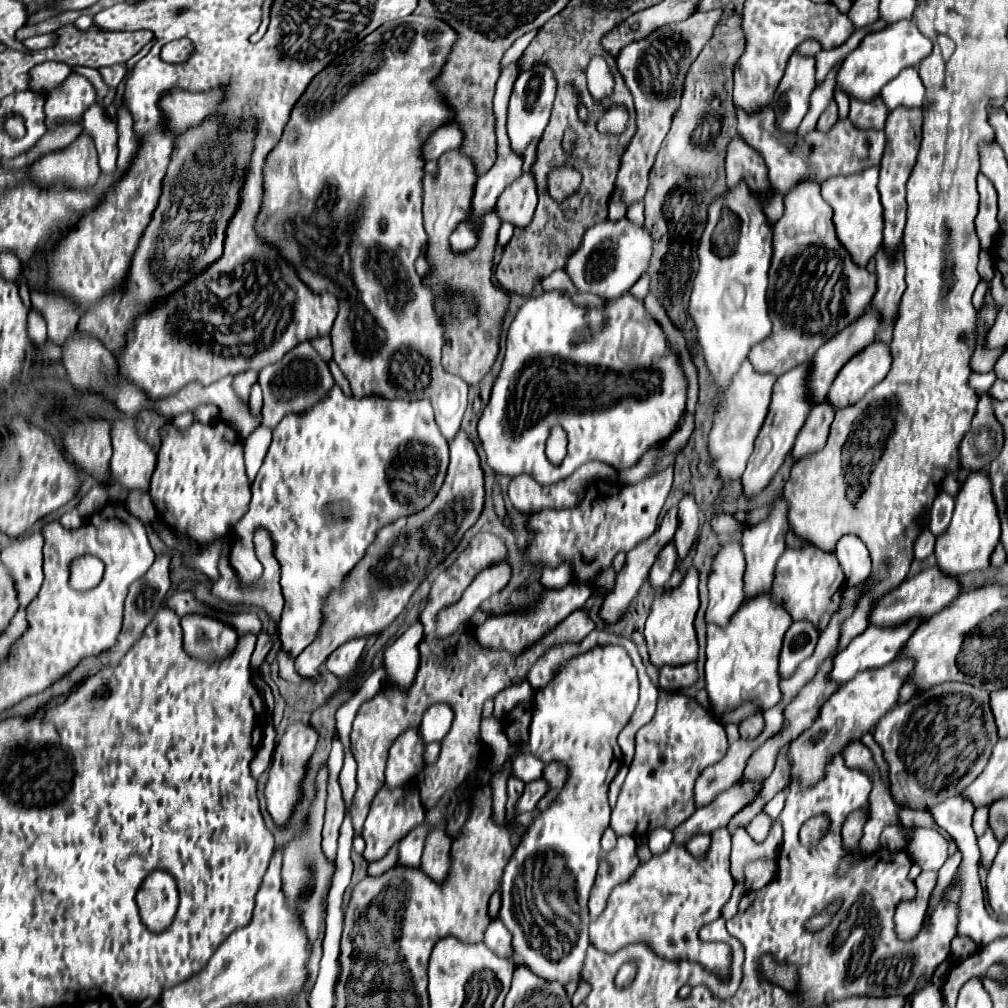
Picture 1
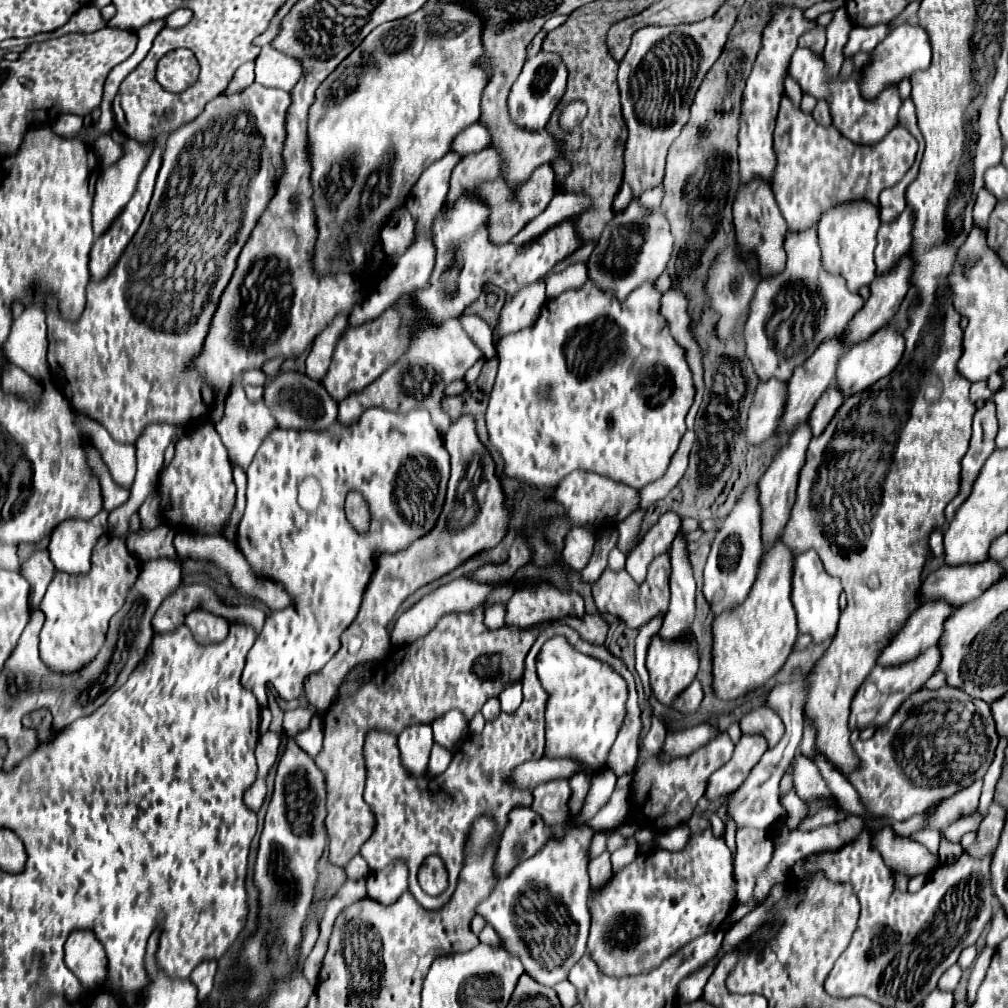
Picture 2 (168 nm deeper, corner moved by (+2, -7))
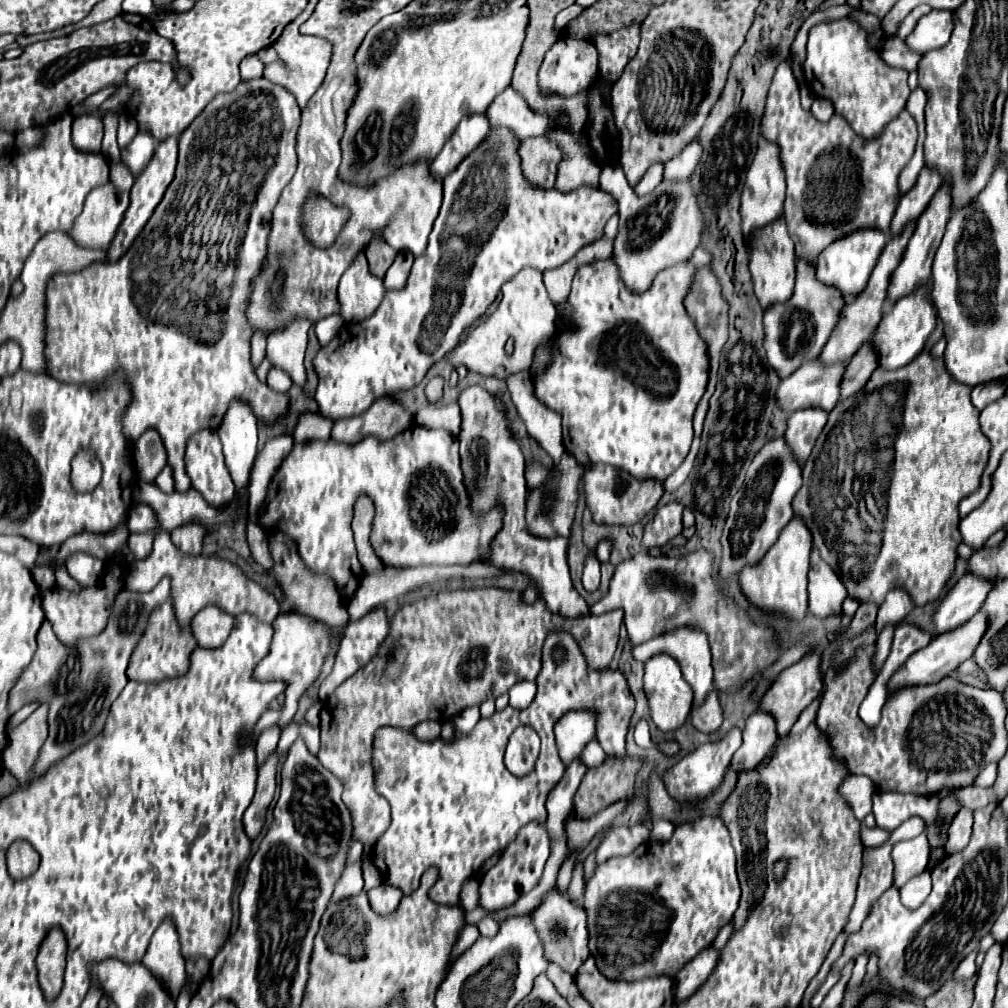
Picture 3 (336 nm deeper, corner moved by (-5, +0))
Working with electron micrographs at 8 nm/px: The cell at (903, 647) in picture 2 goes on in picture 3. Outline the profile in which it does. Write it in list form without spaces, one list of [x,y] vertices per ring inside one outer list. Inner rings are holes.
[[[975,574],[963,576],[955,584],[955,588],[945,594],[939,610],[935,612],[933,620],[937,624],[937,634],[955,630],[957,626],[961,626],[969,618],[973,618],[981,610],[985,598],[993,590],[993,586],[995,586],[995,580],[981,578]]]

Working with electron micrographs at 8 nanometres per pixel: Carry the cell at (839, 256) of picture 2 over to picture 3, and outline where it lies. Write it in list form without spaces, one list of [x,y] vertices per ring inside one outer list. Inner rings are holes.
[[[875,228],[857,230],[857,232],[849,234],[847,238],[829,244],[819,256],[817,280],[821,280],[823,284],[829,284],[829,286],[835,286],[841,294],[859,294],[867,286],[871,270],[875,268],[885,244],[887,244],[887,236]]]

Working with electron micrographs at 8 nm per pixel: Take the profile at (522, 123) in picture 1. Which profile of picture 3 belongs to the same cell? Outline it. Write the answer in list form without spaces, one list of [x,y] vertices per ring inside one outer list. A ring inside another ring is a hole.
[[[559,38],[553,48],[547,52],[541,70],[539,70],[539,86],[545,92],[561,94],[561,96],[573,96],[585,88],[589,88],[595,82],[595,66],[597,66],[597,48],[587,40],[575,40],[575,38]]]

